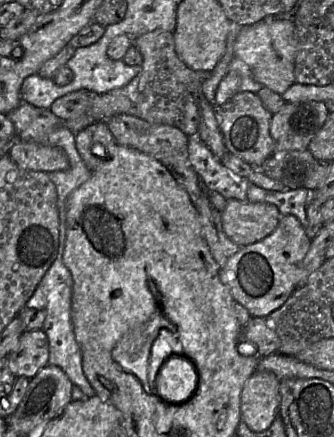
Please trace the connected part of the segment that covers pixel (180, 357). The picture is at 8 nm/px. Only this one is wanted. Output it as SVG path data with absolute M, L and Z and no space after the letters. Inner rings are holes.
M173 352L166 357L168 359L159 371L153 392L160 398L173 402L191 400L192 394L197 390L196 374L198 374L197 385L199 384L197 363L195 364L192 357L178 352Z

